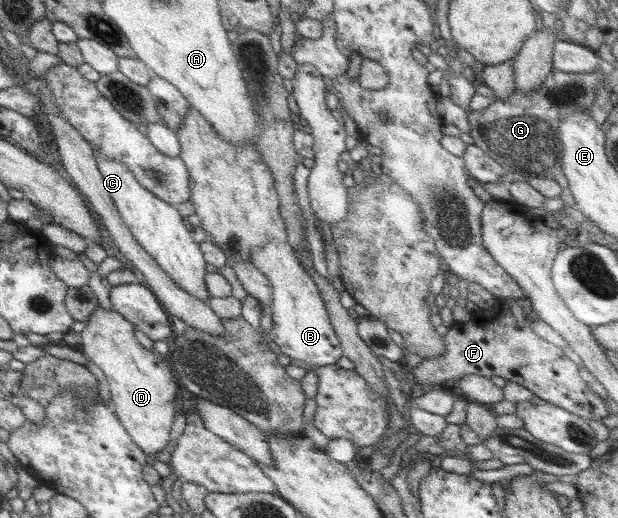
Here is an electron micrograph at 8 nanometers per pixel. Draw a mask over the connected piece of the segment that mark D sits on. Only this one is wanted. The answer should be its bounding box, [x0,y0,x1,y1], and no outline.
[82,307,179,457]

